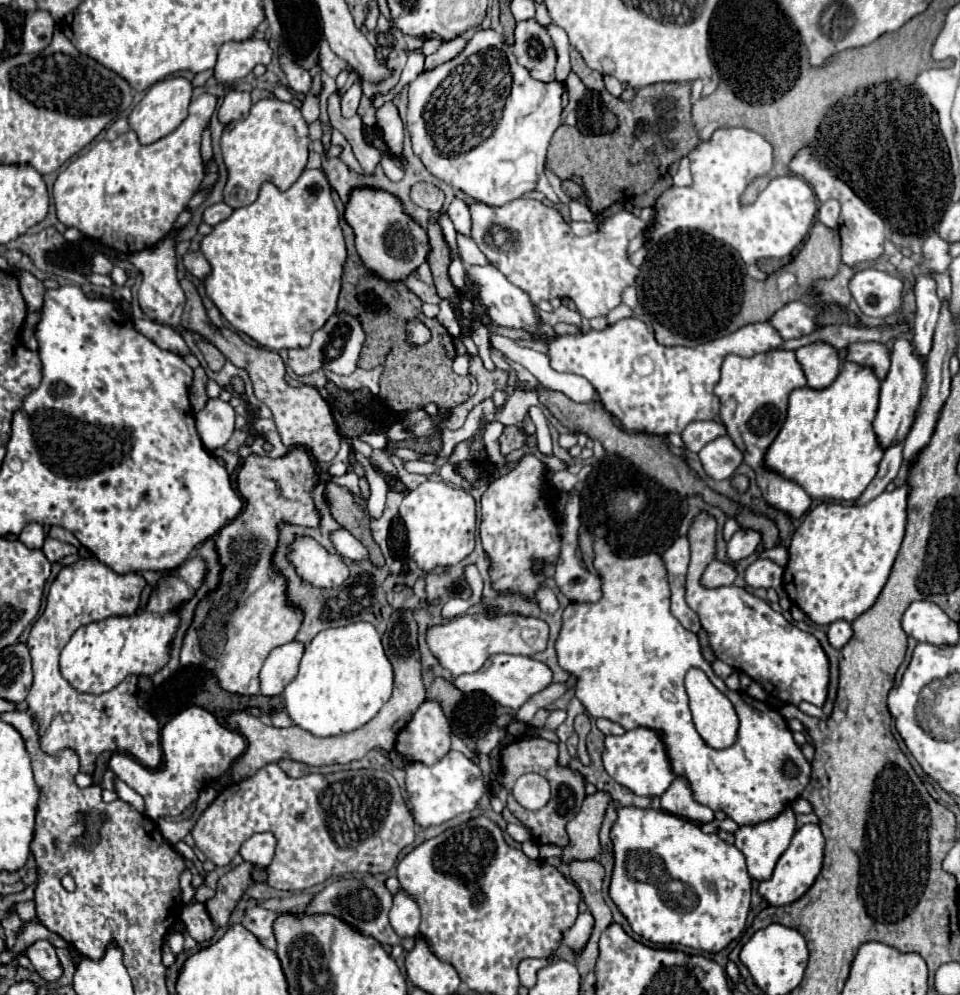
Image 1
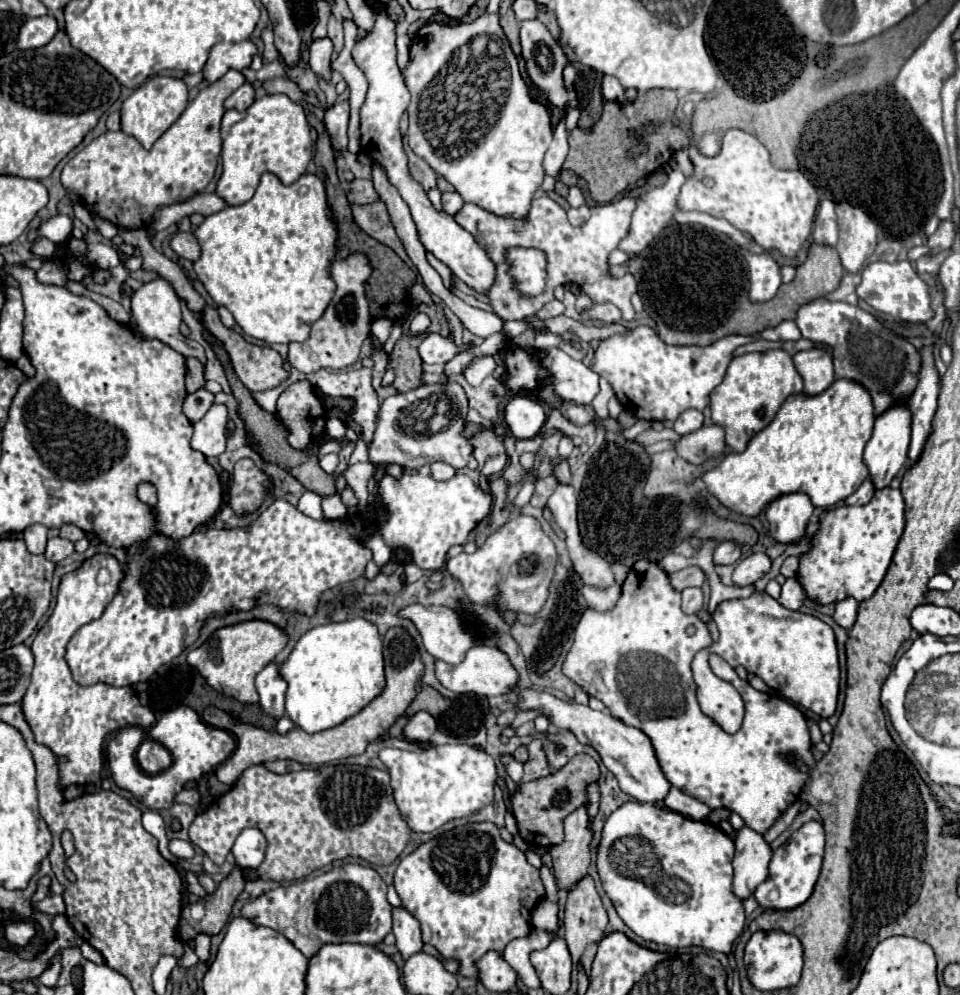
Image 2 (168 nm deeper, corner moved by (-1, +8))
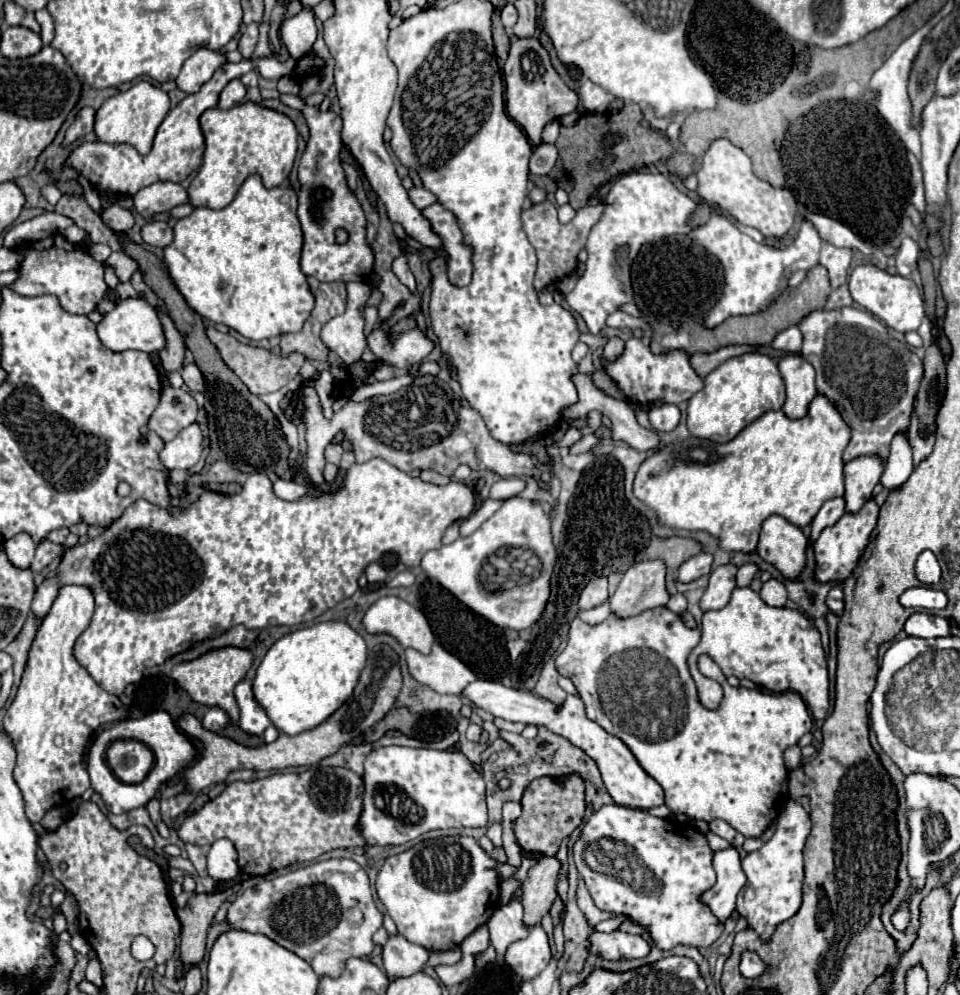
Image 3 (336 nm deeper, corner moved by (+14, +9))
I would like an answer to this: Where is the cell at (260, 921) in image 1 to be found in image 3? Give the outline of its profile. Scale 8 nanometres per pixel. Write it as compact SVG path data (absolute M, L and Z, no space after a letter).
M329 858L247 888L231 904L227 922L231 928L269 936L307 960L319 976L337 978L347 958L371 954L371 936L383 926L383 916L373 902L365 870L353 860Z

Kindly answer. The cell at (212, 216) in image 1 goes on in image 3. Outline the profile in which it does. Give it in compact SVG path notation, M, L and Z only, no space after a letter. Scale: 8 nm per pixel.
M173 182L151 184L133 196L133 206L145 220L151 220L159 214L167 214L175 206L187 202L189 202L187 190L181 184L173 184Z

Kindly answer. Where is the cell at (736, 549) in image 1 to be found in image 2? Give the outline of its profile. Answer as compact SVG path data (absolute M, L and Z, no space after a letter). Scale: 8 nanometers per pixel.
M726 541L726 543L720 543L714 553L712 553L712 559L714 559L714 565L732 565L740 559L740 547Z

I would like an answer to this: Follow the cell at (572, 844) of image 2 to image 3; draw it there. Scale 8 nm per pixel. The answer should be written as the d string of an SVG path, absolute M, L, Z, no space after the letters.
M541 856L537 864L529 870L527 878L521 884L523 890L523 922L527 926L539 924L541 918L551 910L557 894L557 876L561 862L553 856Z

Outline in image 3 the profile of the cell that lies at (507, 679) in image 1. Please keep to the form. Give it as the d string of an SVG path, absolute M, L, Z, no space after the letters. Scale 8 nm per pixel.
M435 644L429 656L423 656L411 648L405 650L405 656L411 676L417 682L433 688L437 694L461 694L467 684L477 678L463 660L447 652L441 644Z

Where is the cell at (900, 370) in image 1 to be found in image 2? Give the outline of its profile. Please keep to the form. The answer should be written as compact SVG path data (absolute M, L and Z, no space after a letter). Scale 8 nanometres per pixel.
M896 405L896 409L888 409L884 417L878 417L874 423L874 433L864 449L864 463L870 471L870 479L874 489L884 489L890 485L890 481L898 475L898 471L906 465L908 461L908 407L906 405Z

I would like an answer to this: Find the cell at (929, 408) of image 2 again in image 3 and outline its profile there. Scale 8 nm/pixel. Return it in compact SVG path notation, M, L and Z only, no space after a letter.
M901 432L891 442L891 452L885 464L885 472L881 476L881 484L889 490L899 488L913 472L913 448L909 442L909 434Z

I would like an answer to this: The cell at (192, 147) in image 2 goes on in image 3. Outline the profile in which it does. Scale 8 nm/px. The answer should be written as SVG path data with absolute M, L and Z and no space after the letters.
M241 60L237 64L223 64L209 82L205 82L201 86L199 92L185 96L161 122L155 140L153 140L153 148L149 154L139 154L135 152L133 146L129 144L105 144L105 142L83 142L79 144L65 160L65 168L73 168L79 174L83 174L93 188L97 190L97 194L107 194L107 196L115 196L117 200L127 198L127 196L135 196L141 188L155 184L155 182L183 182L189 174L193 174L195 170L199 170L201 162L203 162L203 152L205 152L205 138L201 132L201 124L199 118L205 110L215 108L217 106L217 98L221 94L221 90L235 78L241 78L243 74L247 74L249 70L255 68L255 62L251 60Z

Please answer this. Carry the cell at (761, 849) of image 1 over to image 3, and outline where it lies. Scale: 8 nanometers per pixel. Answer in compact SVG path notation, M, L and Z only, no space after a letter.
M729 846L725 850L715 852L713 868L717 872L717 882L711 890L707 890L701 896L701 902L705 902L721 922L725 922L729 914L735 910L735 900L739 890L747 882L737 848Z

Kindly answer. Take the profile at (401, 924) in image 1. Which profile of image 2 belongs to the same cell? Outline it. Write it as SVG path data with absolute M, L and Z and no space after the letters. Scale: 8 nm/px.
M402 907L394 909L394 935L396 935L396 947L404 961L410 959L414 953L420 953L424 947L420 923Z

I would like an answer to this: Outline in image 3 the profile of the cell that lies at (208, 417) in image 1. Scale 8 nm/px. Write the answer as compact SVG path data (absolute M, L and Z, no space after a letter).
M197 422L183 428L171 442L165 444L161 452L161 462L169 468L191 468L199 462L203 452L203 434Z

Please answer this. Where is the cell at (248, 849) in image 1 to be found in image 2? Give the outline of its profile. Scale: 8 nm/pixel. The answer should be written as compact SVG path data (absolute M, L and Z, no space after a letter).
M244 829L232 847L234 865L240 869L256 869L264 859L264 849L264 835L258 829Z

